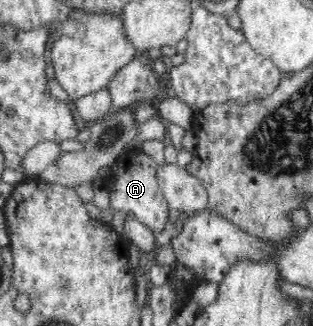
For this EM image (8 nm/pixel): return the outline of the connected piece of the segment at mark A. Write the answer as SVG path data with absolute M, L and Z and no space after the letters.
M131 148L122 150L115 159L104 182L110 194L108 208L111 215L110 226L118 234L124 232L124 223L128 219L147 225L154 233L160 233L164 229L170 207L160 192L158 178L155 177L155 169L158 166L158 163L148 154Z

